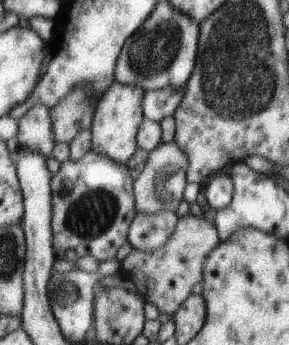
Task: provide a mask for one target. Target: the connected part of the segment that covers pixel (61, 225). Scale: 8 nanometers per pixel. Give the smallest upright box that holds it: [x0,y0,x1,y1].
[51,148,136,262]

